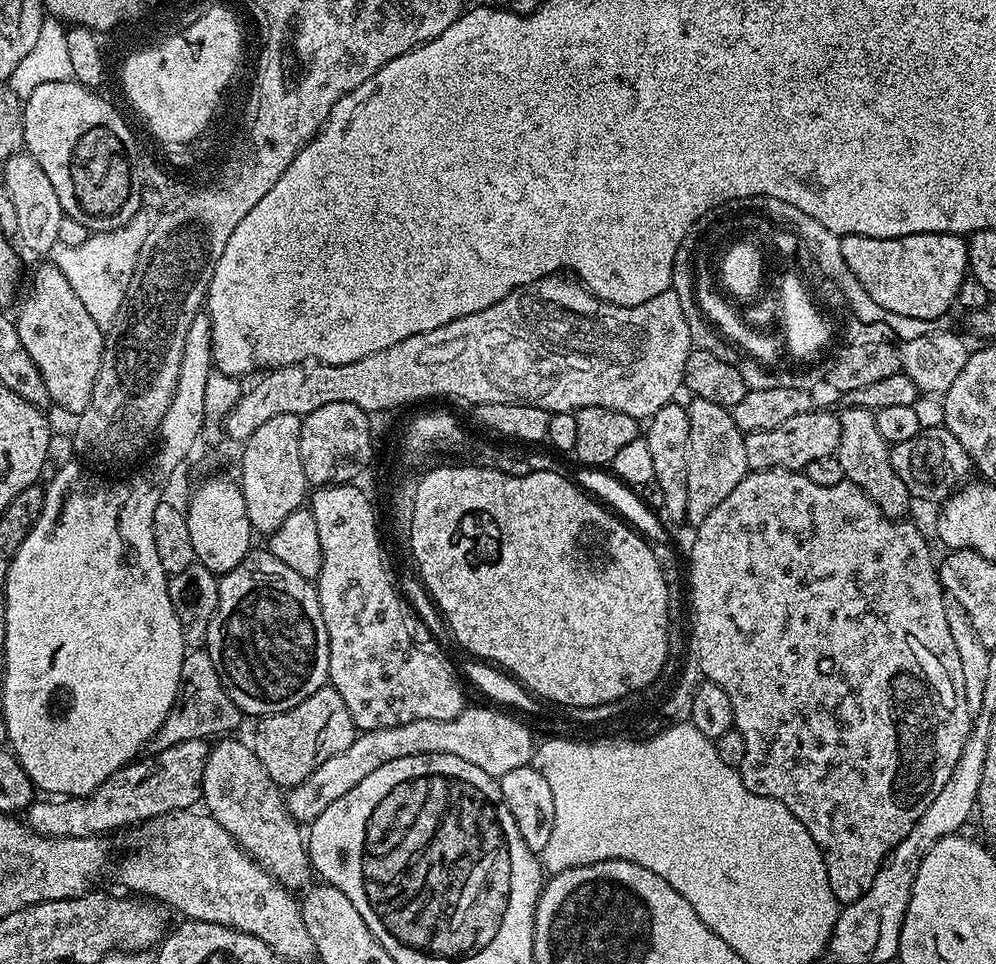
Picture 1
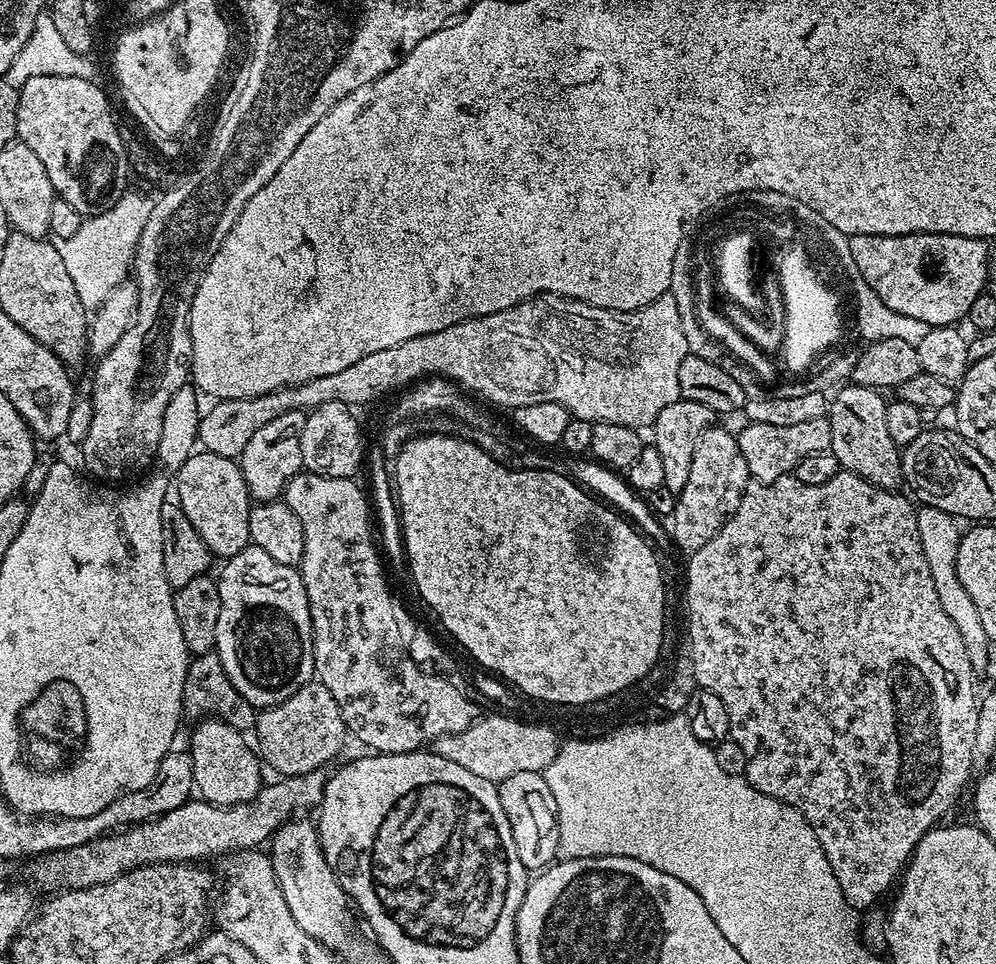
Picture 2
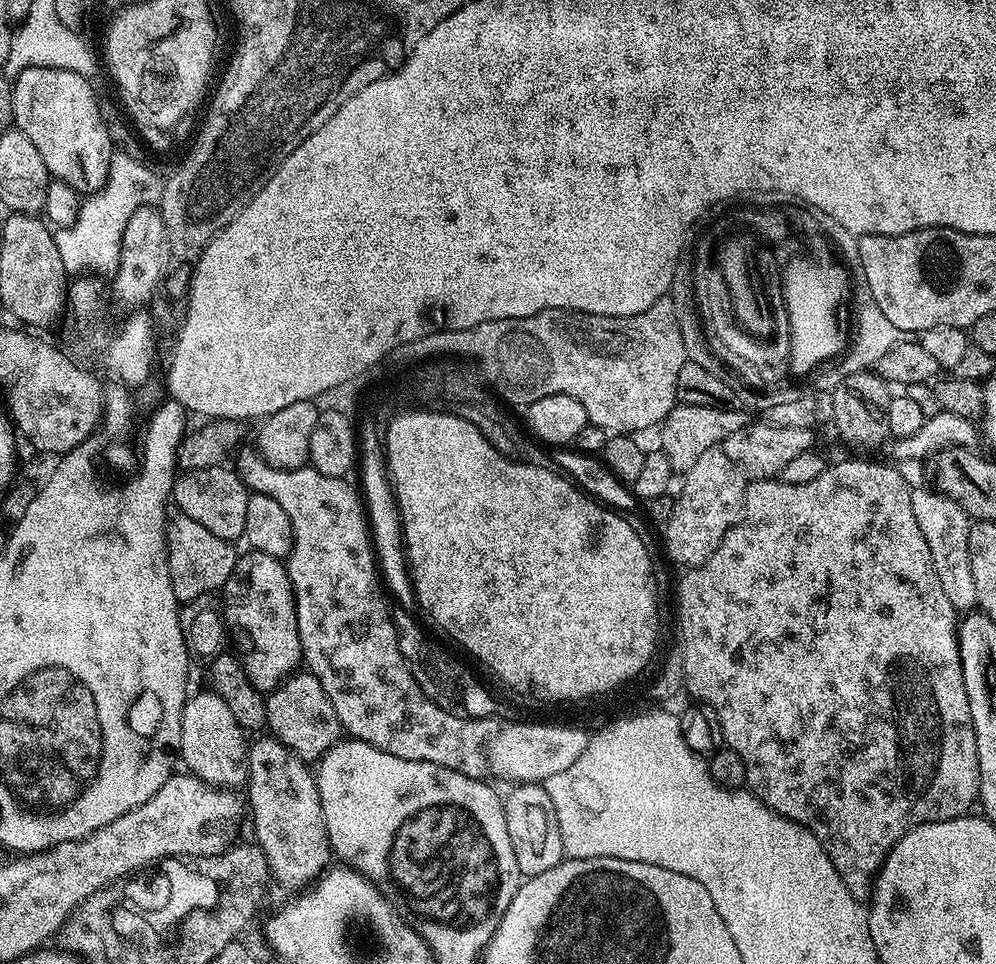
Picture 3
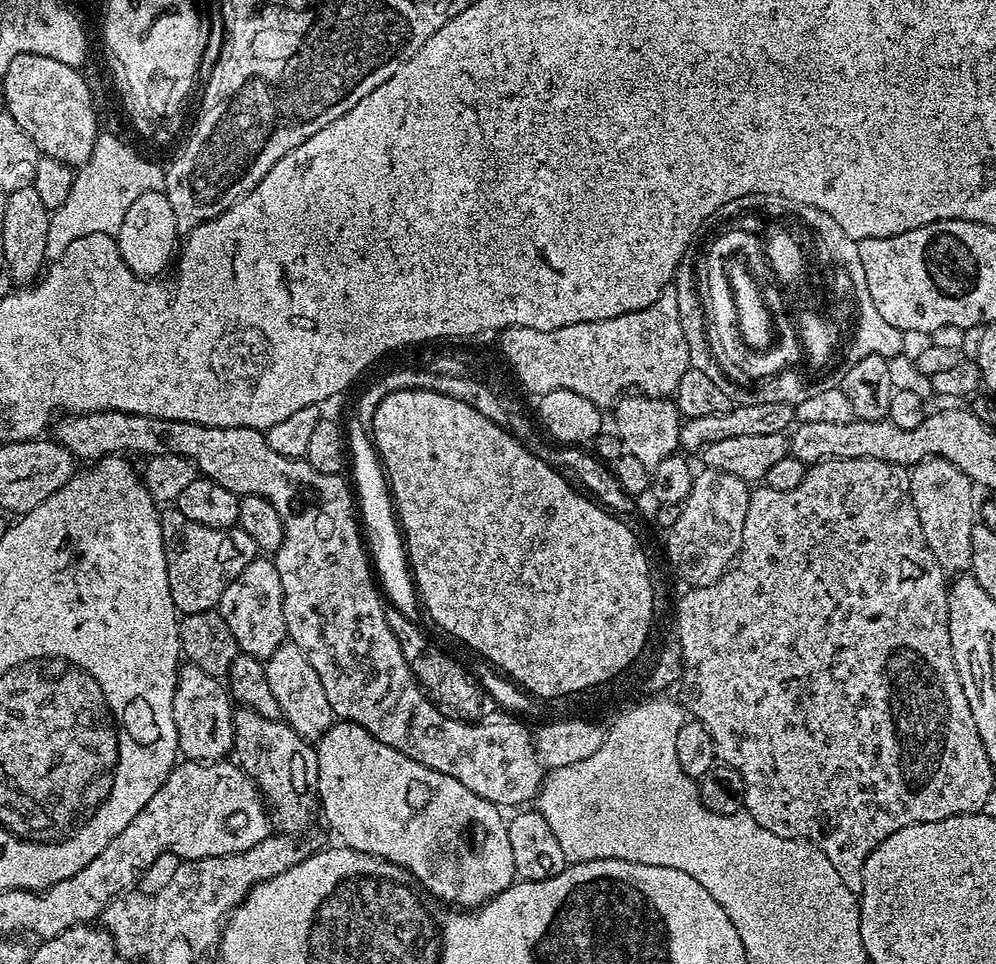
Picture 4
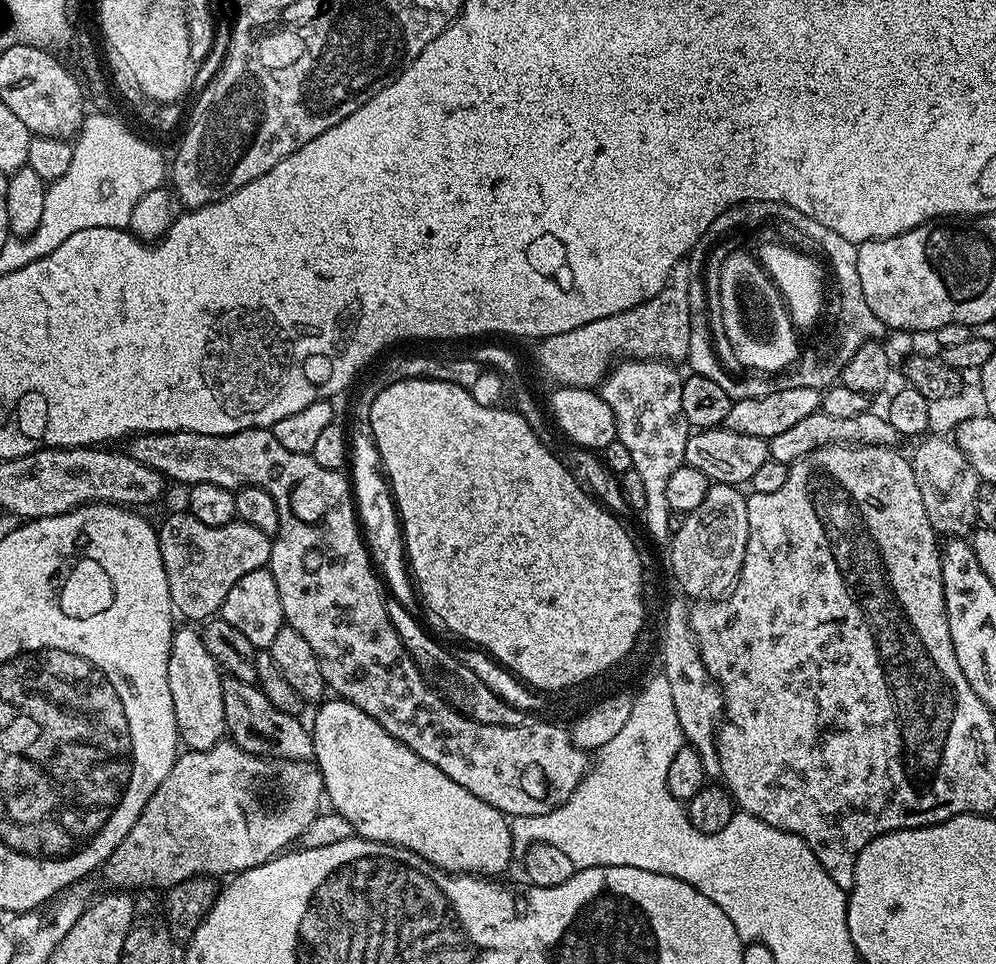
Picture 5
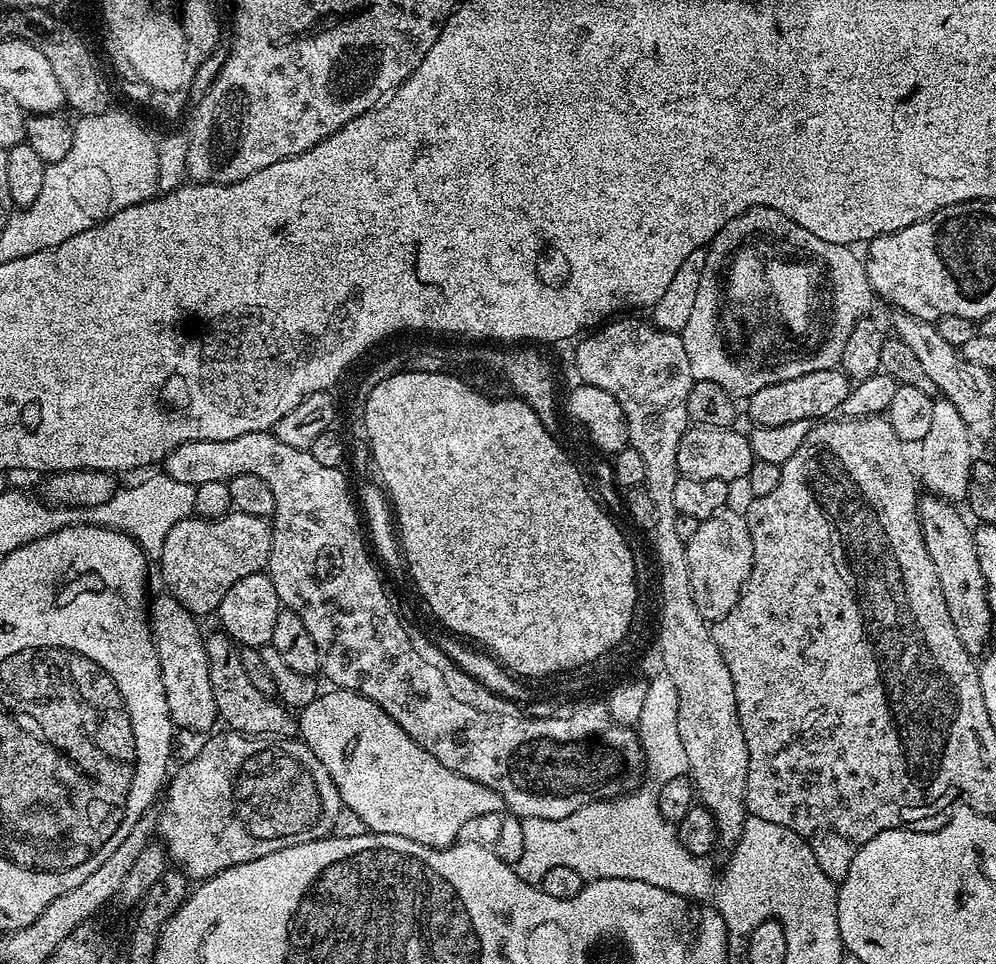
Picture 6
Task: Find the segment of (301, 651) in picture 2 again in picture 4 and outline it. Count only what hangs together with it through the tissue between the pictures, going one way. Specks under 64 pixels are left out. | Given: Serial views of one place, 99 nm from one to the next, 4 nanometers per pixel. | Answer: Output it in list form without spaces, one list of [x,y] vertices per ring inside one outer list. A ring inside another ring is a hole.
[[[258,558],[226,586],[218,605],[222,618],[226,618],[226,626],[230,626],[230,634],[238,642],[241,653],[246,656],[257,656],[267,660],[278,646],[288,640],[286,618],[282,614],[282,582],[278,578],[275,563],[268,558]]]

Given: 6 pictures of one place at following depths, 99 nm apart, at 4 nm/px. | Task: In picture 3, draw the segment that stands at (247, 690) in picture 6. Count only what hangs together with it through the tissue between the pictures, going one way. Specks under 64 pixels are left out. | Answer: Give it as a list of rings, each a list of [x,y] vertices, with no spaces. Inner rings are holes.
[[[271,734],[260,735],[264,736],[248,745],[246,804],[252,807],[254,840],[266,854],[271,879],[284,888],[302,890],[311,885],[333,859],[316,778],[313,769],[282,741]]]

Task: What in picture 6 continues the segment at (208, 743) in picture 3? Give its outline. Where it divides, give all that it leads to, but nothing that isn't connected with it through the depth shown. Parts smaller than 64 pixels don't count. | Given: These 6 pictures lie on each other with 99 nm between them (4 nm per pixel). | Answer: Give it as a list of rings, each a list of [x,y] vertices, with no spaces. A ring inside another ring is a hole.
[[[161,594],[153,604],[151,601],[150,620],[162,670],[162,686],[166,690],[166,706],[170,710],[173,725],[177,729],[185,728],[188,732],[211,733],[217,727],[218,713],[214,690],[210,690],[204,636],[196,625],[199,624],[197,617],[188,612],[182,602],[170,595]]]

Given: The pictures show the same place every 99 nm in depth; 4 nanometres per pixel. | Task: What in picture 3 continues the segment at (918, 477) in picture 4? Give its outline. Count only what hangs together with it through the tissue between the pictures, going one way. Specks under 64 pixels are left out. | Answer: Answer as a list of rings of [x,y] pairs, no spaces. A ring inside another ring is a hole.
[[[912,488],[914,519],[922,529],[922,538],[926,538],[930,562],[934,562],[934,574],[938,574],[938,583],[946,593],[946,598],[950,598],[950,606],[954,606],[957,613],[967,614],[977,607],[978,598],[974,570],[970,570],[970,530],[973,521],[958,502],[928,488]]]

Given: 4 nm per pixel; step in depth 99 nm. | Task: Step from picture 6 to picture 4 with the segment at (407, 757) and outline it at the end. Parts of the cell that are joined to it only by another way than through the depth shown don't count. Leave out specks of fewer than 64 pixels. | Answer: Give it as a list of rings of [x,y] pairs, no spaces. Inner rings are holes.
[[[340,720],[333,723],[331,730],[320,737],[315,745],[315,749],[316,757],[318,758],[318,786],[316,787],[318,808],[322,813],[322,820],[324,816],[325,822],[340,835],[339,843],[341,845],[353,848],[359,852],[365,852],[366,854],[381,856],[383,860],[389,860],[391,864],[396,864],[405,873],[410,874],[411,879],[421,889],[424,887],[430,895],[437,896],[440,900],[445,900],[448,903],[445,905],[459,906],[464,910],[479,909],[487,904],[489,900],[493,900],[498,893],[505,892],[509,883],[517,879],[517,874],[514,870],[514,856],[504,856],[504,836],[508,833],[508,830],[507,827],[502,826],[502,820],[500,824],[499,814],[501,809],[487,804],[486,798],[478,798],[478,794],[474,794],[474,790],[461,788],[457,780],[450,779],[446,774],[442,774],[430,766],[422,766],[418,762],[406,758],[406,754],[402,754],[398,750],[378,742],[378,738],[374,738],[369,732],[362,730],[362,726],[351,724],[349,720]]]

